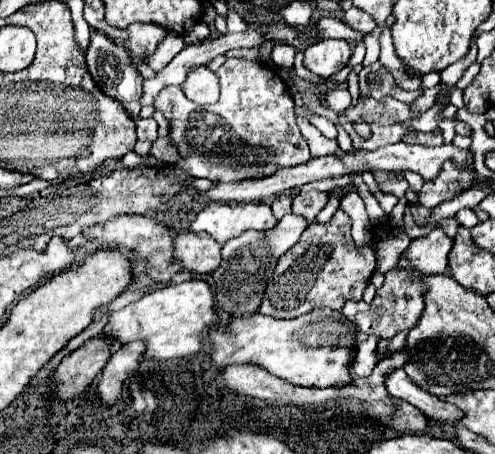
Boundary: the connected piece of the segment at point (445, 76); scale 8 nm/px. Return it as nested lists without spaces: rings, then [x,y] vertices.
[[[470,45],[470,51],[468,51],[468,55],[464,59],[452,63],[450,67],[446,67],[442,71],[442,85],[444,85],[444,89],[448,89],[450,85],[454,85],[474,61],[476,61],[476,45]]]

